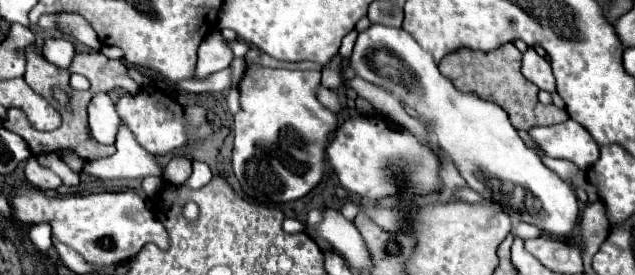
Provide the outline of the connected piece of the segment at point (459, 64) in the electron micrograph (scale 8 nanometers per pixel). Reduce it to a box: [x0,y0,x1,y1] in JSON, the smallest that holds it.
[439,42,569,128]

